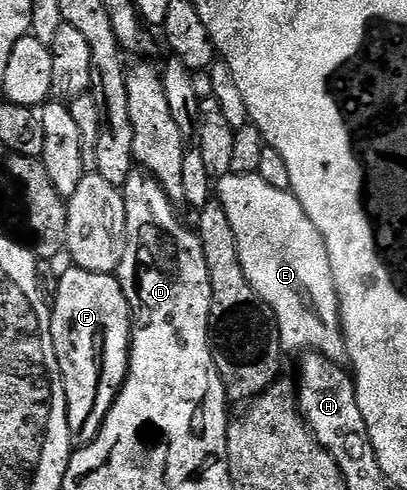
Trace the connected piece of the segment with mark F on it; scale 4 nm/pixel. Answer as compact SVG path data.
M77 268L61 274L50 327L66 389L70 441L75 447L87 446L96 440L130 368L132 315L117 277Z

